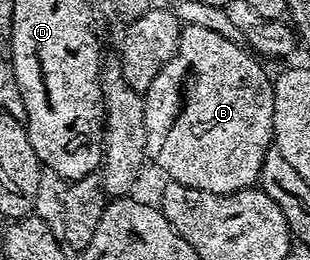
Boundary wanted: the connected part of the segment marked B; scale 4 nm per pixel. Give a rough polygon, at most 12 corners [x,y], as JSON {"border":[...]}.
{"border":[[183,25],[141,99],[149,161],[213,194],[258,182],[274,83]]}

